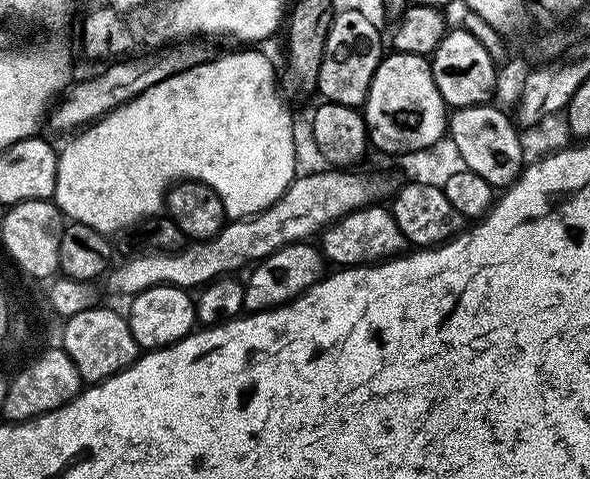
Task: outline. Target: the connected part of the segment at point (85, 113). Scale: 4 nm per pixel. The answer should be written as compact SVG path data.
M190 40L166 46L156 52L147 52L142 56L129 56L124 60L113 60L106 70L99 71L94 78L85 78L82 82L74 81L52 103L47 114L47 126L53 130L80 131L96 122L104 114L109 114L115 108L127 104L132 98L138 98L140 94L147 92L147 88L159 84L159 80L167 80L167 76L175 76L187 68L200 66L210 61L211 54L205 46L208 45L204 41Z

